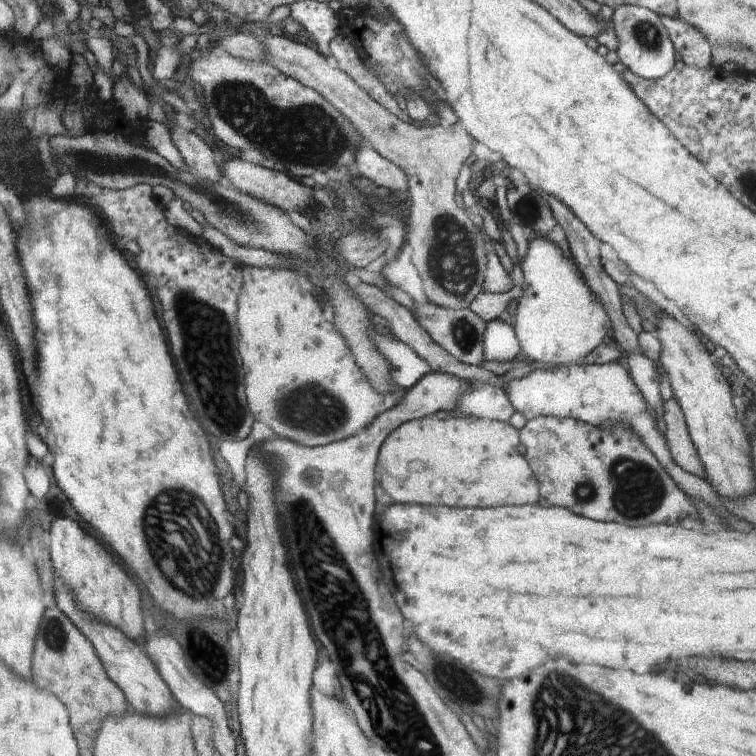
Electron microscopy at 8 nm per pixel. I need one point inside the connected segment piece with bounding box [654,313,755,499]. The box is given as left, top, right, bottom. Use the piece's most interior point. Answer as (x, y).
(722, 442)

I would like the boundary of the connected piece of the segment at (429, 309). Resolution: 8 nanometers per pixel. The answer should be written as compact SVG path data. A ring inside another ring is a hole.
M426 301L425 303L415 302L415 308L412 312L419 325L429 334L429 337L438 346L446 349L448 354L467 365L480 365L480 362L484 361L483 336L487 322L474 314L472 310L469 308L449 309Z

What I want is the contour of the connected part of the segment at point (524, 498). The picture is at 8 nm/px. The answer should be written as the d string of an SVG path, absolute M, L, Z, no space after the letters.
M429 416L419 419L412 419L402 423L398 428L395 428L383 442L377 463L375 466L375 474L380 484L381 490L386 491L394 500L395 503L408 504L440 504L440 506L464 506L464 507L501 507L531 505L539 499L539 482L534 476L527 460L518 452L519 430L516 430L509 422L492 420L489 418L474 419L468 417L455 417L450 420L438 420L435 416Z

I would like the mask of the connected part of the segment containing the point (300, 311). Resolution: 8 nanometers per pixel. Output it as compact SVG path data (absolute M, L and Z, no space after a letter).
M242 265L243 275L241 278L241 291L238 297L237 306L237 328L239 336L239 351L241 354L242 366L246 366L246 374L248 378L244 379L244 384L248 382L248 408L254 414L256 420L264 422L266 426L270 426L278 436L282 439L294 440L298 444L304 446L324 446L336 441L347 439L356 433L363 431L372 421L375 420L372 414L372 408L376 404L384 403L384 395L377 393L368 382L367 377L363 375L363 371L358 368L347 341L344 340L340 331L336 331L331 321L322 318L323 304L319 300L317 293L310 288L305 281L294 271L286 268L271 267L255 267L250 265Z

